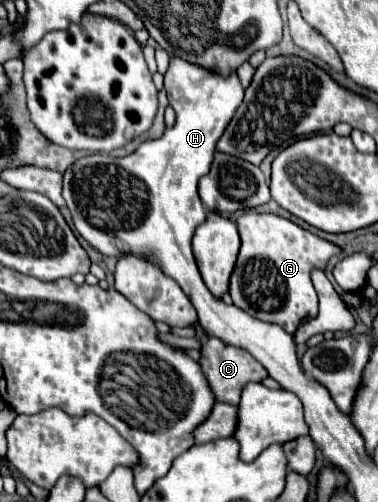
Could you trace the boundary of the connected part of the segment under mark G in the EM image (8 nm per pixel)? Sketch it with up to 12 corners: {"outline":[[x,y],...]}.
{"outline":[[274,213],[236,219],[232,303],[296,333],[340,247]]}

